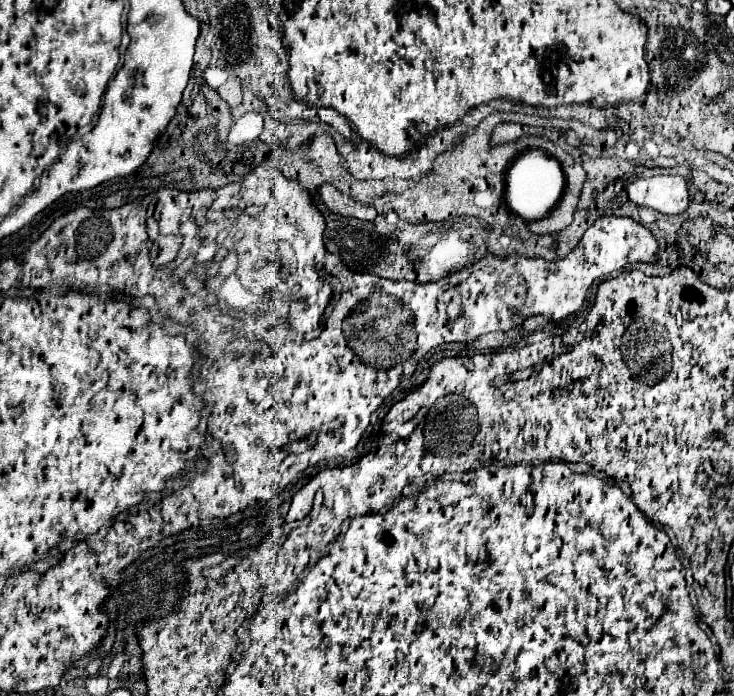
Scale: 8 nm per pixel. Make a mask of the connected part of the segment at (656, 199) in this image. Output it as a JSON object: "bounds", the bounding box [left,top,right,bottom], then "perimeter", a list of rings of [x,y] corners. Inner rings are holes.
{"bounds":[628,176,688,216],"perimeter":[[[682,176],[638,178],[628,186],[628,198],[638,206],[672,216],[672,208],[688,206],[688,188]]]}

